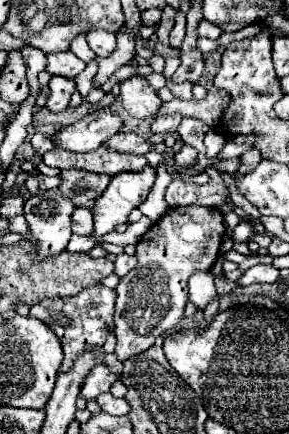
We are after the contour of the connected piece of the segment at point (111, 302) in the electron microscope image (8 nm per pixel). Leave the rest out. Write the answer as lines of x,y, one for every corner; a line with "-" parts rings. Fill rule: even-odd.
95,285
95,287
83,289
75,297
51,299
51,301
45,299
45,301
31,307
31,317
41,319
61,341
61,347
63,347
63,353
65,353
61,369
59,369
61,373
67,373
69,369
73,369
79,355
83,355
89,349
101,347
105,343
105,339
113,333
115,299
117,299
115,289
109,289
105,285

